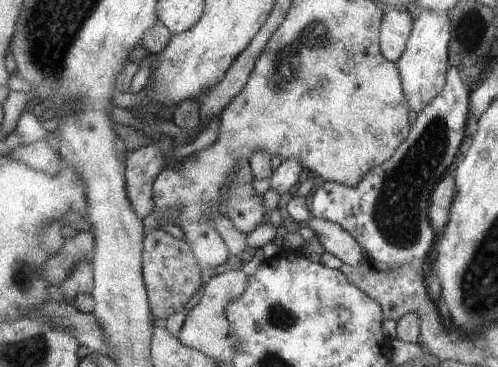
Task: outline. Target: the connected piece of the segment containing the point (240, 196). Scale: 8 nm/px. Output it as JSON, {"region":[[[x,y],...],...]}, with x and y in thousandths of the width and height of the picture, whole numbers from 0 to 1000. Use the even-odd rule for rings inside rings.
{"region":[[[506,496],[462,501],[442,559],[454,567],[460,594],[486,635],[500,638],[530,605],[534,575]]]}

